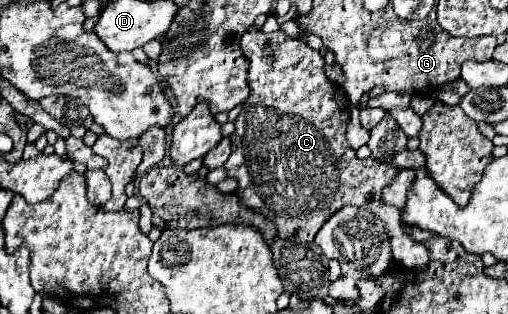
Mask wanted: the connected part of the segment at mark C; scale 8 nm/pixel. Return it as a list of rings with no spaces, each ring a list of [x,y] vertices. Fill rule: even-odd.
[[[250,26],[242,34],[240,48],[242,52],[246,52],[246,58],[250,62],[248,86],[252,90],[252,96],[242,102],[242,112],[234,122],[236,130],[230,136],[232,154],[224,164],[226,176],[238,182],[238,200],[246,208],[258,210],[260,214],[266,214],[266,218],[274,220],[276,230],[282,238],[296,236],[302,242],[312,242],[322,224],[342,206],[366,208],[376,214],[386,226],[386,234],[390,234],[392,256],[396,258],[396,262],[402,262],[402,266],[408,268],[422,268],[424,264],[428,264],[428,250],[404,232],[404,228],[400,226],[398,210],[386,206],[380,200],[382,188],[390,184],[398,168],[394,168],[392,164],[382,164],[374,158],[360,160],[348,146],[346,124],[350,120],[350,102],[346,94],[342,96],[342,90],[326,78],[322,54],[308,48],[302,40],[284,34],[282,30],[264,34],[256,26]]]

